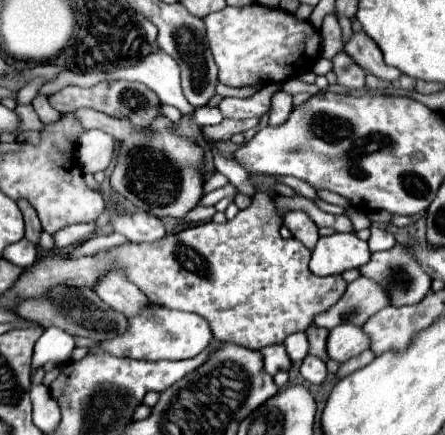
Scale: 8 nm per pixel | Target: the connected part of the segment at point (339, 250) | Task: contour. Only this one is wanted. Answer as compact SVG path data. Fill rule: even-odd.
M335 232L331 236L319 238L309 270L315 276L331 276L331 274L343 274L349 268L359 268L367 264L371 258L367 242L359 240L355 232Z

